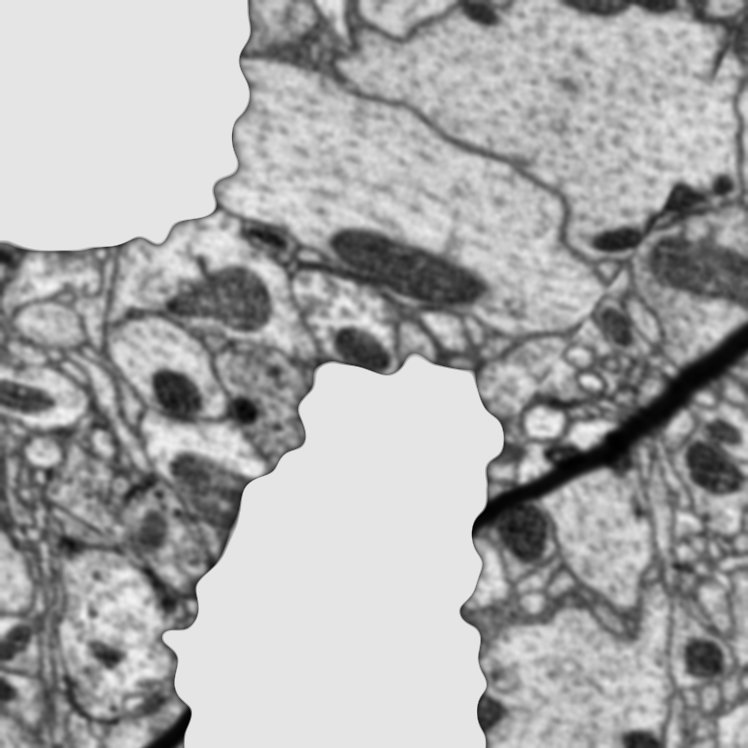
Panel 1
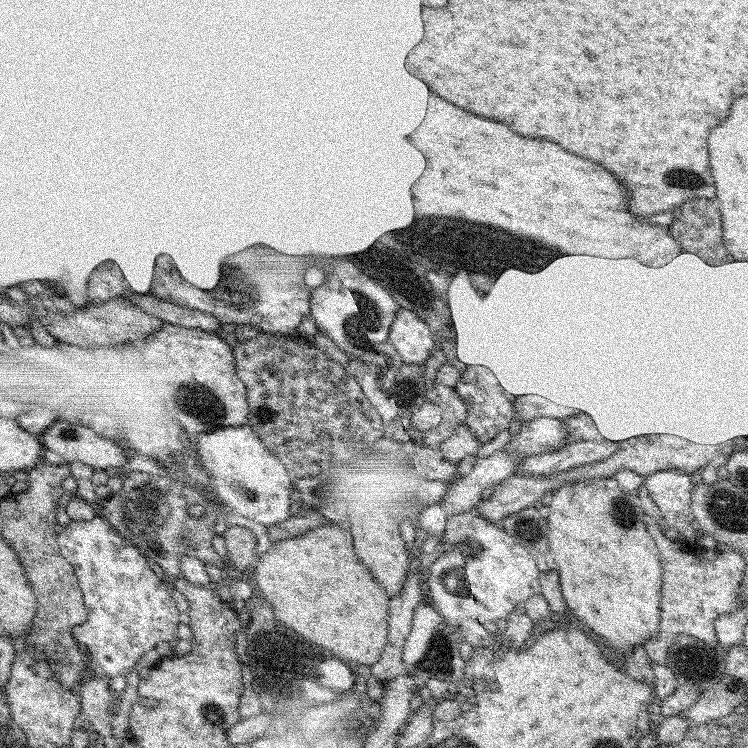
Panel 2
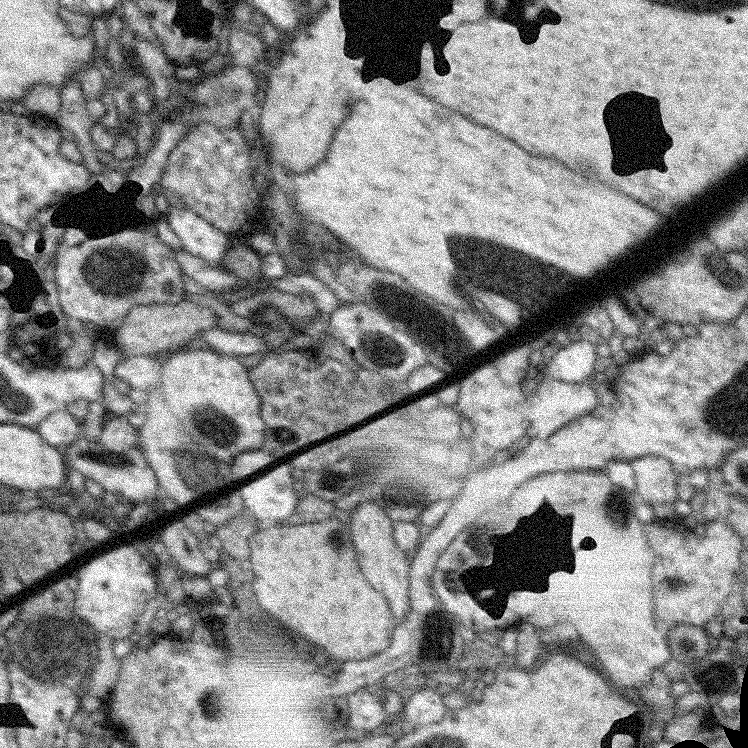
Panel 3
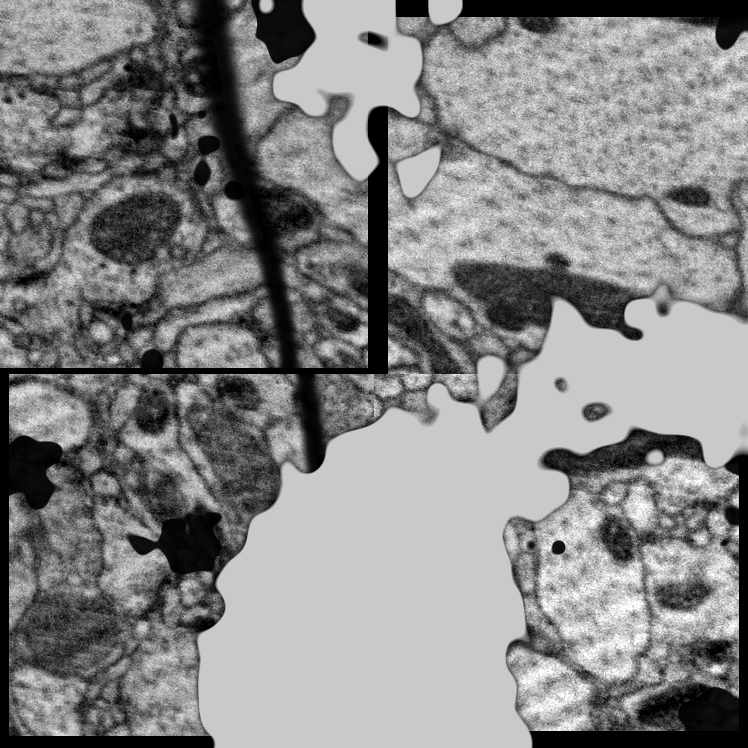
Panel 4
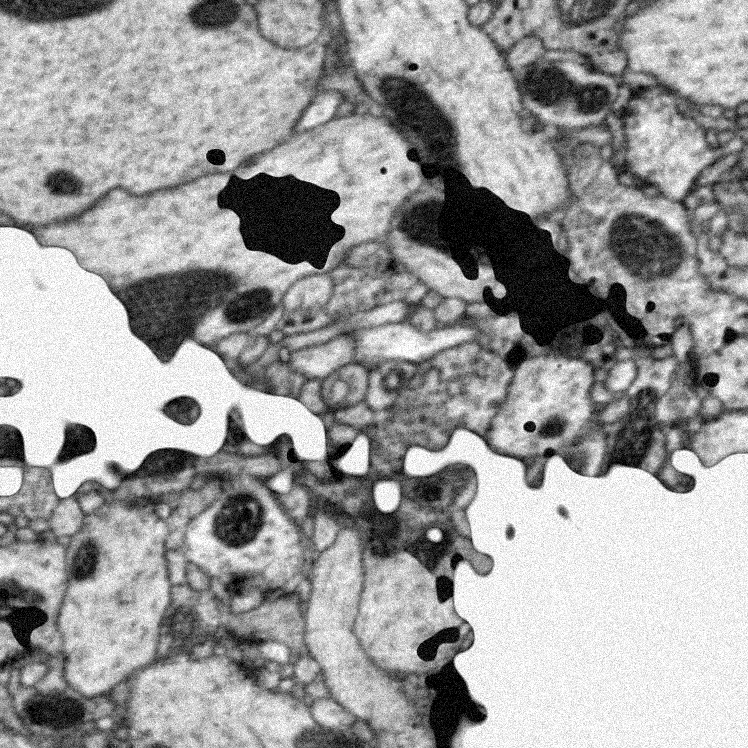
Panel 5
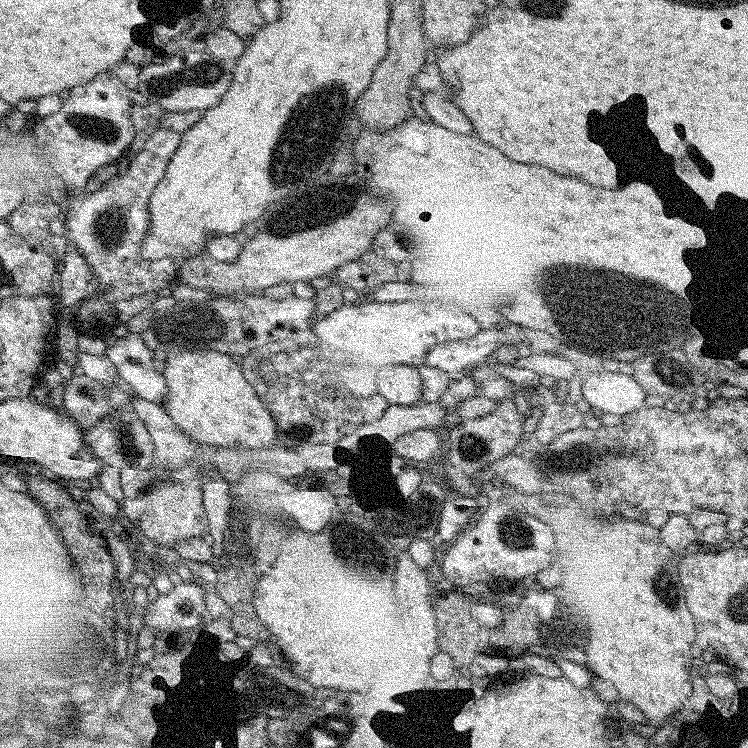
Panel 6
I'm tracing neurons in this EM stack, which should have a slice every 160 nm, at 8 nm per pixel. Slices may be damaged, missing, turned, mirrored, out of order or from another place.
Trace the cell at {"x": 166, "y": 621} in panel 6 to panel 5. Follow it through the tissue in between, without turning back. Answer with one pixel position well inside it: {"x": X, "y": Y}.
{"x": 635, "y": 448}

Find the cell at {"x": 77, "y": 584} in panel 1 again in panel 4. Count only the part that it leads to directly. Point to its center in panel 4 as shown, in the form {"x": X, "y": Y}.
{"x": 140, "y": 568}

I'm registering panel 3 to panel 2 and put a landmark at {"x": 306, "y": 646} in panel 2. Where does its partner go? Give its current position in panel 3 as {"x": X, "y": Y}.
{"x": 300, "y": 632}

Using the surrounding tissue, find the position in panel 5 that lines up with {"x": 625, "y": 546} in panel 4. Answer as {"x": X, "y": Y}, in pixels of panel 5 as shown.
{"x": 81, "y": 550}

